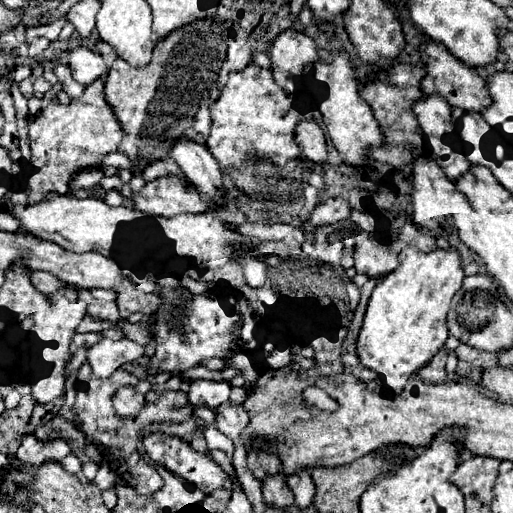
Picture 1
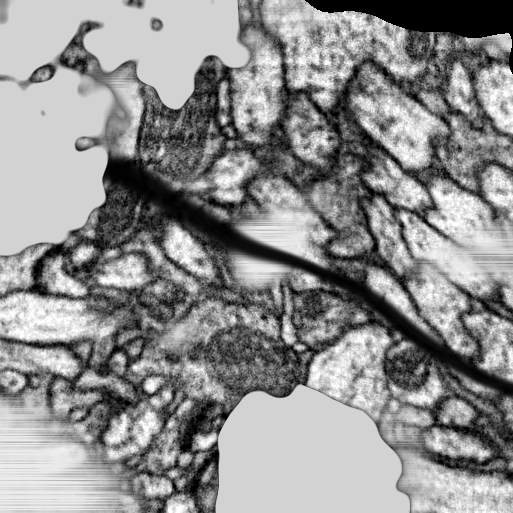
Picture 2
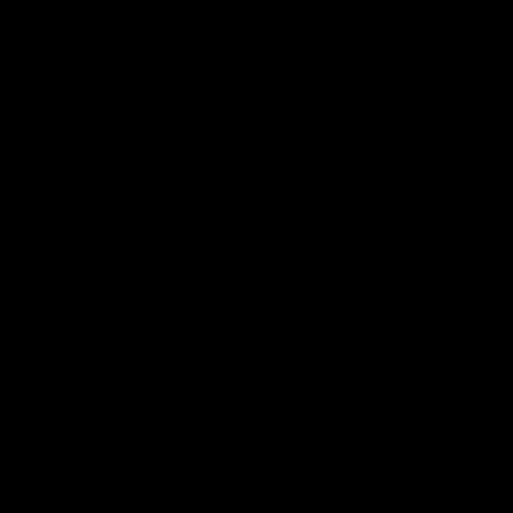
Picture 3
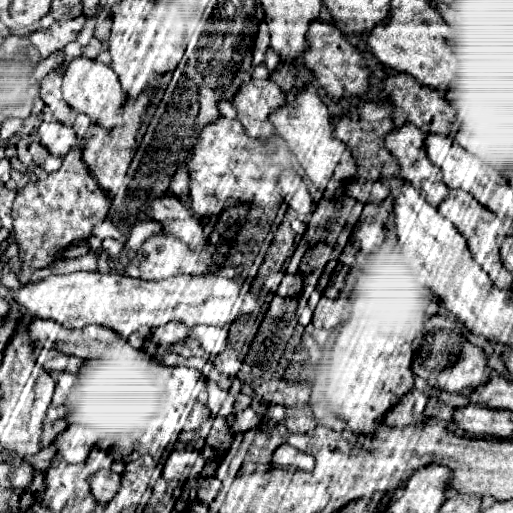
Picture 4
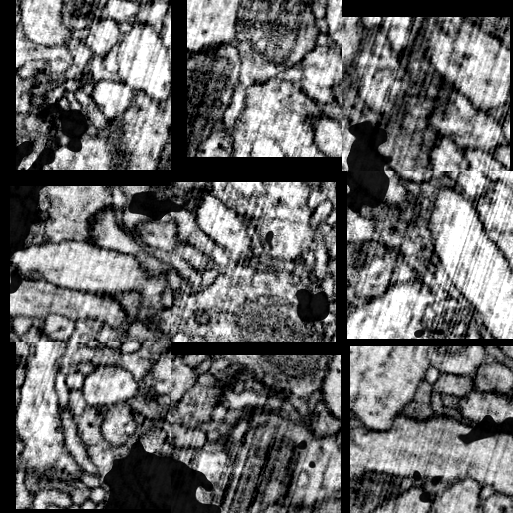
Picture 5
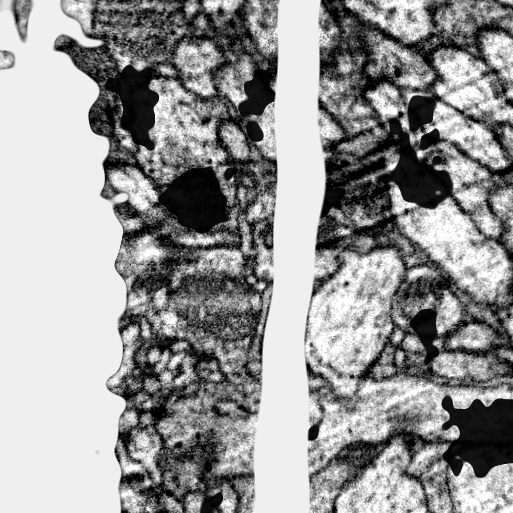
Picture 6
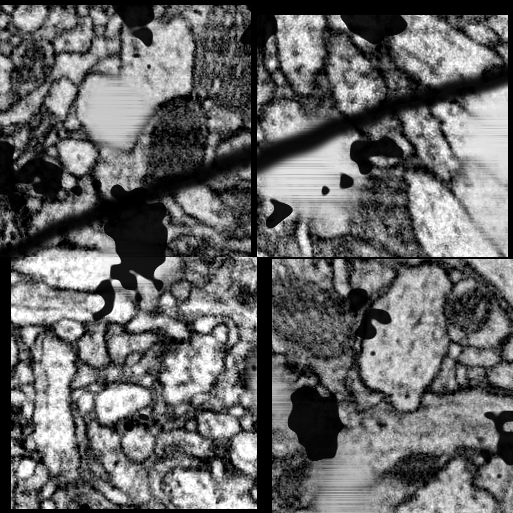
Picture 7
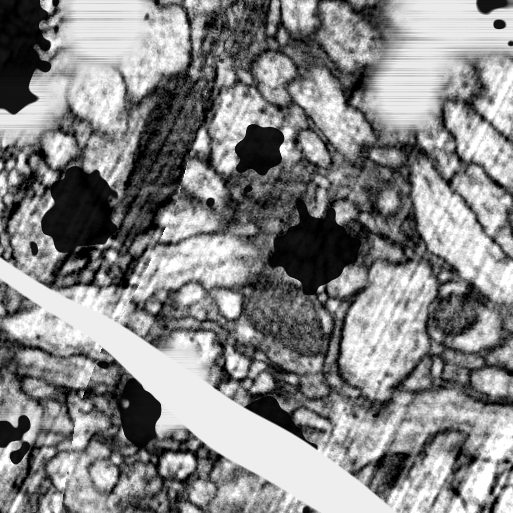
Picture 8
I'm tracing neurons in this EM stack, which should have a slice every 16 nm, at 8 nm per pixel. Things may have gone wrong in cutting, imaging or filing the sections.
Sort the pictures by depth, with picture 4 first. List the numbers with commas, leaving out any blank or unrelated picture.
4, 8, 1, 6, 7, 2, 5

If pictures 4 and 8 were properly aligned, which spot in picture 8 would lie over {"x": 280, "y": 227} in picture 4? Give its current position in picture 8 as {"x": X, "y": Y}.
{"x": 303, "y": 181}

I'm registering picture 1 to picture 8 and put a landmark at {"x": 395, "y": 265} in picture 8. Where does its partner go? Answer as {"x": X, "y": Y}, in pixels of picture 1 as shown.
{"x": 425, "y": 252}

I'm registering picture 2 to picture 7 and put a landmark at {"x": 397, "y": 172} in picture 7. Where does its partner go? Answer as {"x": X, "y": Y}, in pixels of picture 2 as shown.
{"x": 356, "y": 262}

